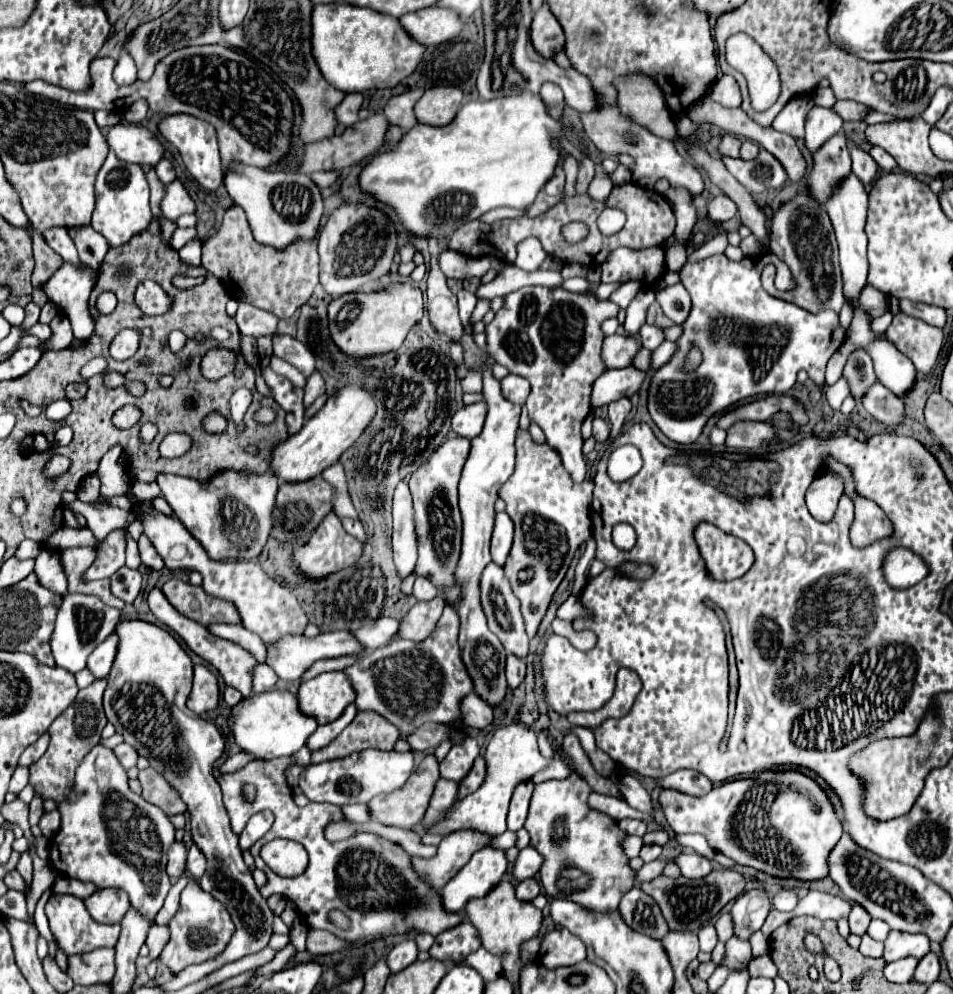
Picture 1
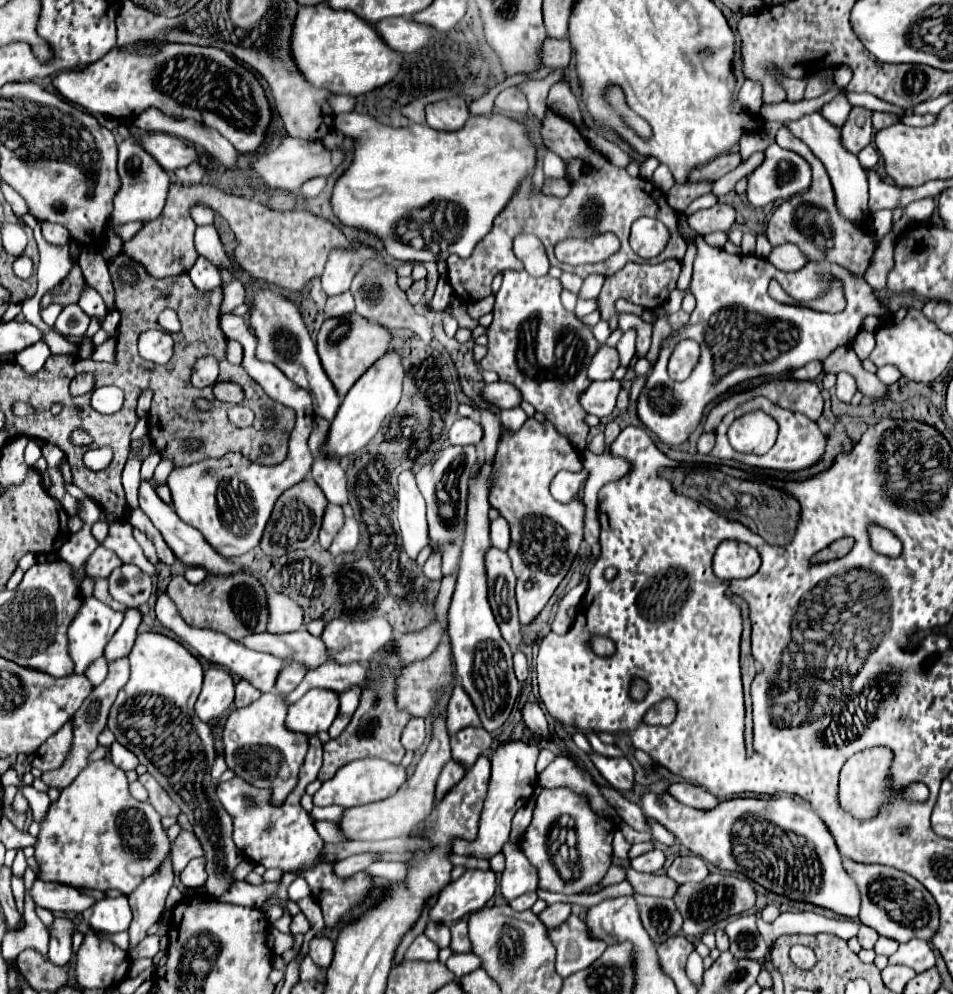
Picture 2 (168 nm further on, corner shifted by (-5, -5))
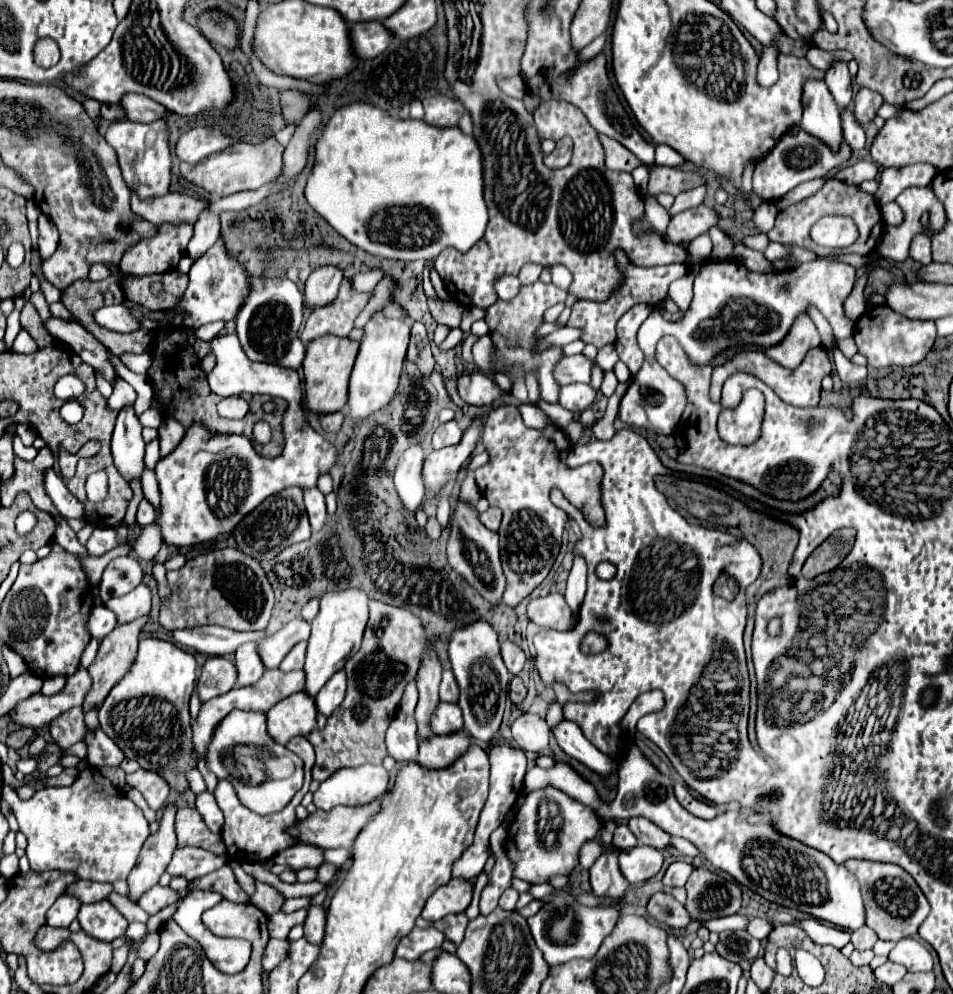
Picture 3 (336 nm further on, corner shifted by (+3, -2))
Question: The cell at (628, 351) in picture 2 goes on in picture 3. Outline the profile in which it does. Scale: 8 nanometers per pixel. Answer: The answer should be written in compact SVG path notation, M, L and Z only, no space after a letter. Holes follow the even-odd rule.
M606 344L604 348L598 350L598 356L596 356L596 364L602 368L602 370L614 370L616 362L618 362L618 352L616 352L616 344Z

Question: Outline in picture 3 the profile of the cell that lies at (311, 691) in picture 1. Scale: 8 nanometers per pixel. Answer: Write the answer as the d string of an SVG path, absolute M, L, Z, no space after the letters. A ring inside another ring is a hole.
M296 692L268 712L268 734L278 744L286 744L292 736L310 734L316 728L316 716L314 698L306 696L306 692Z

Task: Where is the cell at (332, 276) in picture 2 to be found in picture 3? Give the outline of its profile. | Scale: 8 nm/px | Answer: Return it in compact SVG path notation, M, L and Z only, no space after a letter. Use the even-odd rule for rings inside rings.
M322 266L310 274L304 288L304 302L308 306L324 306L330 304L342 282L342 270L336 266Z

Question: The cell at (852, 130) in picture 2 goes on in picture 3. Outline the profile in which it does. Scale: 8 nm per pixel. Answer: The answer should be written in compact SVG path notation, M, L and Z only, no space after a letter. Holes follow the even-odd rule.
M862 88L862 90L858 90L858 94L856 94L850 110L854 112L854 118L862 124L862 128L866 128L874 120L876 110L882 104L884 104L884 98L878 92L868 90L868 88Z

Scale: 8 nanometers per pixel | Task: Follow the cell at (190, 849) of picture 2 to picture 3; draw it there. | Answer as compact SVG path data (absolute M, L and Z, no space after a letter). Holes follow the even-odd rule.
M180 808L176 812L176 836L178 836L178 848L196 846L206 848L214 854L224 854L222 838L208 830L196 808Z

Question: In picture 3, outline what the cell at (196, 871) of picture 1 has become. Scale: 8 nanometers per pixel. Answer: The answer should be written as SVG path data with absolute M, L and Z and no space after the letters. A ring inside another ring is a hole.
M180 848L174 852L172 862L168 864L170 876L184 876L188 882L202 878L228 862L228 856L214 856L204 848Z

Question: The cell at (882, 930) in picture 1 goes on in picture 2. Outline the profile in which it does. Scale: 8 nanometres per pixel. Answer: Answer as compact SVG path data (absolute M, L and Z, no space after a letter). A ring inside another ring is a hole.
M880 937L874 947L876 955L886 955L886 957L890 957L896 949L898 949L898 943L894 943L892 939L886 939L886 937Z

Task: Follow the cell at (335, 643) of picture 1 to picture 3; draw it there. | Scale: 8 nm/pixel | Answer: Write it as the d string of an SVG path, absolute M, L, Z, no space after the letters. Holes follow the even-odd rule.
M198 626L198 628L186 628L186 630L174 630L174 640L180 642L182 646L210 654L210 656L226 656L234 654L238 646L244 642L258 642L266 638L266 632L236 632L224 626Z

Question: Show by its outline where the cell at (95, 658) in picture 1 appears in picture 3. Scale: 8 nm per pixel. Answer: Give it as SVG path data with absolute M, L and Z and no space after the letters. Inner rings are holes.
M140 584L138 588L134 588L126 596L108 600L106 606L112 612L116 612L118 624L128 624L130 620L148 616L148 612L150 612L150 590L148 590L148 586Z

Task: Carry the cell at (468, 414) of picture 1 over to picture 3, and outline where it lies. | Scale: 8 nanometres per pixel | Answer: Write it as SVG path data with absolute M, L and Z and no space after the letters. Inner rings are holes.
M450 420L446 424L440 424L432 436L432 446L434 448L446 448L446 446L454 446L458 444L458 440L462 440L462 428L458 426L456 420Z

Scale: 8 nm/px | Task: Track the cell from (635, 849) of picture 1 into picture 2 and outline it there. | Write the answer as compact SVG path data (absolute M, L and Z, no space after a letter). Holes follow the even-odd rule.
M616 831L616 835L614 835L614 855L622 861L628 861L628 849L630 849L630 843L624 839L624 835L620 831Z

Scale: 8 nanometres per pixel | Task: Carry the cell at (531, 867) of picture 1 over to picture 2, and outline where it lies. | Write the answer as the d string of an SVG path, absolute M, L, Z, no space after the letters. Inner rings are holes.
M508 841L502 847L502 853L506 857L506 867L500 877L502 897L506 901L512 901L512 899L524 895L526 891L536 891L538 871L534 871L534 867L530 867L530 861L526 859L526 855L522 855L518 845Z

